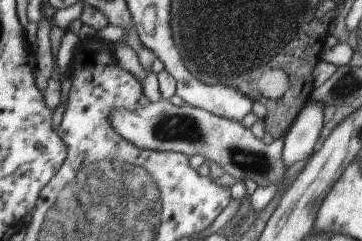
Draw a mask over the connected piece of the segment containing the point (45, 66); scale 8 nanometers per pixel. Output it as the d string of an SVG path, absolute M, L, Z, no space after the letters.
M42 17L38 22L37 30L37 50L35 51L36 61L36 85L41 93L48 85L48 80L51 79L51 73L54 69L54 58L51 51L50 32L51 21Z

